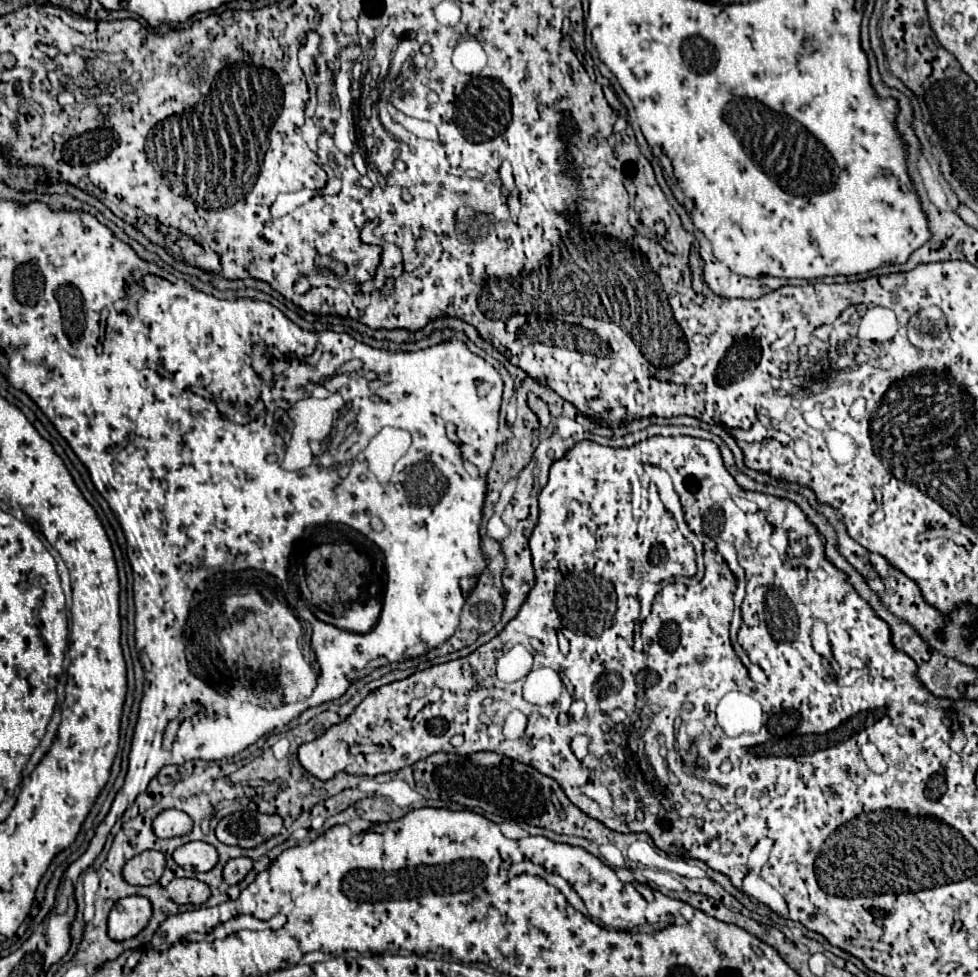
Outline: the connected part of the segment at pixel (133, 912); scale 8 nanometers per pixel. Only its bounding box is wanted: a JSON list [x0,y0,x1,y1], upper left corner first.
[108,895,152,941]

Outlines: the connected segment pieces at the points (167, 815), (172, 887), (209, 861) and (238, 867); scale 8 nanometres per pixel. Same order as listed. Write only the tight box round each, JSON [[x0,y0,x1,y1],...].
[[154,809,192,839],[166,879,210,905],[172,841,218,871],[222,857,252,885]]

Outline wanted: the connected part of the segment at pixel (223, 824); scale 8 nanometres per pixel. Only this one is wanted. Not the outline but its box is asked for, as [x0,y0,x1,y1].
[216,811,282,847]

